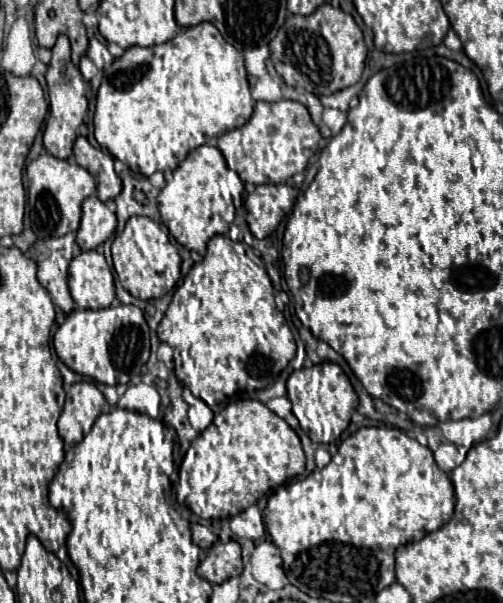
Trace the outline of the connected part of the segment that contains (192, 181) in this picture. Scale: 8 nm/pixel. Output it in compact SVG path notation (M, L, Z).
M201 145L179 163L173 173L173 181L161 189L157 203L163 223L177 243L205 255L207 241L213 235L229 231L236 214L233 198L242 198L243 191L243 182L236 172L228 168L221 151L211 145Z

